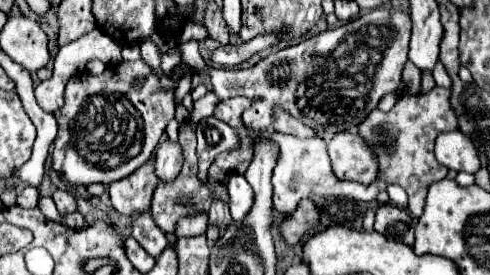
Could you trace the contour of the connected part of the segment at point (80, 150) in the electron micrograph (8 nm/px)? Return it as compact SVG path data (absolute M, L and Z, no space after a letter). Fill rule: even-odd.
M123 61L97 77L77 73L67 81L63 107L53 113L59 133L53 141L51 167L71 185L111 185L153 155L165 125L175 117L175 108L174 90L163 89L143 61Z

